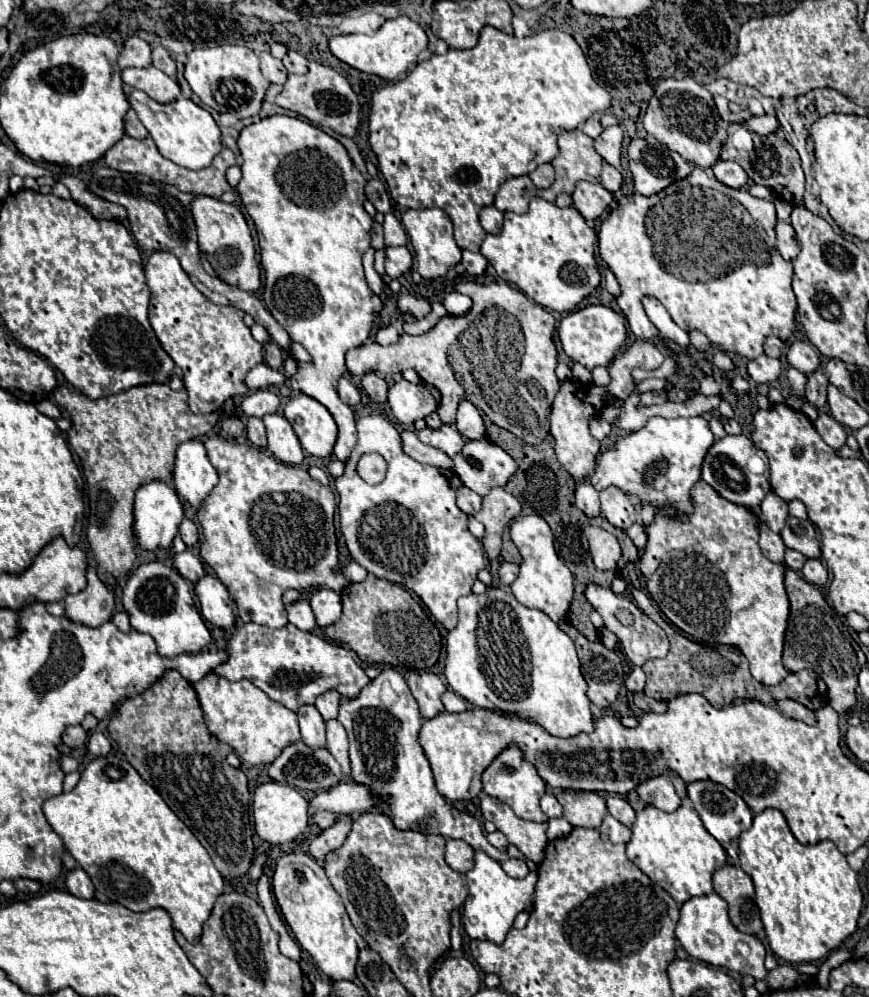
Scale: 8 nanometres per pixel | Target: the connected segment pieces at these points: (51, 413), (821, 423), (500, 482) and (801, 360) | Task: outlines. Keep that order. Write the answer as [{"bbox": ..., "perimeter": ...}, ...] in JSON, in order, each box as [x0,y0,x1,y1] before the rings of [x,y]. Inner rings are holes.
[{"bbox":[37,400,61,420],"perimeter":[[[43,400],[43,402],[39,402],[39,404],[37,404],[37,410],[39,410],[41,414],[45,414],[45,416],[53,418],[53,420],[61,418],[57,404],[55,404],[55,402],[51,402],[51,400]]]},{"bbox":[815,412,847,448],"perimeter":[[[821,412],[819,418],[815,420],[815,430],[821,434],[821,438],[831,446],[831,448],[841,448],[845,444],[845,438],[847,438],[847,432],[845,428],[835,420],[831,418],[827,412]]]},{"bbox":[453,440,517,496],"perimeter":[[[469,440],[463,450],[453,456],[455,474],[459,480],[485,496],[493,486],[505,486],[517,472],[517,462],[491,440]]]},{"bbox":[787,342,819,376],"perimeter":[[[793,342],[787,350],[787,360],[793,368],[801,370],[805,376],[811,374],[813,370],[817,370],[819,366],[819,352],[811,342]]]}]

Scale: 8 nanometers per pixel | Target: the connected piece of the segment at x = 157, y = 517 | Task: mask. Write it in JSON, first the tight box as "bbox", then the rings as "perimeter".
{"bbox":[135,480,183,550],"perimeter":[[[153,480],[143,484],[135,494],[135,532],[139,536],[139,544],[143,550],[159,550],[169,548],[173,544],[175,534],[179,532],[179,524],[183,520],[183,502],[177,490],[161,480]]]}

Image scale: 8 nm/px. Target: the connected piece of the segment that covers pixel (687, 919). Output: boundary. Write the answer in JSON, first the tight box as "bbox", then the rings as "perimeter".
{"bbox":[675,894,767,980],"perimeter":[[[707,894],[707,896],[697,896],[689,898],[687,902],[681,904],[681,916],[675,928],[675,936],[685,948],[685,952],[701,962],[707,962],[711,966],[721,966],[727,970],[735,970],[739,974],[751,974],[757,980],[767,978],[767,968],[765,968],[765,946],[749,934],[741,934],[727,916],[727,902],[717,896],[717,894]]]}

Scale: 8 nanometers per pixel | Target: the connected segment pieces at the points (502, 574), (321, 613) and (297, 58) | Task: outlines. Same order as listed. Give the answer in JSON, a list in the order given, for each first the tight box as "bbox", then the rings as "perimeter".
[{"bbox":[499,562,519,586],"perimeter":[[[503,562],[501,568],[499,568],[499,580],[503,586],[511,586],[515,582],[519,574],[519,566],[517,564],[509,564],[509,562]]]},{"bbox":[311,590,341,628],"perimeter":[[[317,590],[311,596],[311,608],[315,612],[315,620],[317,626],[325,628],[333,622],[337,622],[337,618],[341,618],[341,596],[335,594],[333,590]]]},{"bbox":[281,50,307,74],"perimeter":[[[289,50],[289,52],[283,56],[281,62],[285,64],[287,72],[291,72],[291,74],[305,74],[305,72],[307,72],[307,58],[301,56],[301,54],[297,54],[295,50]]]}]

